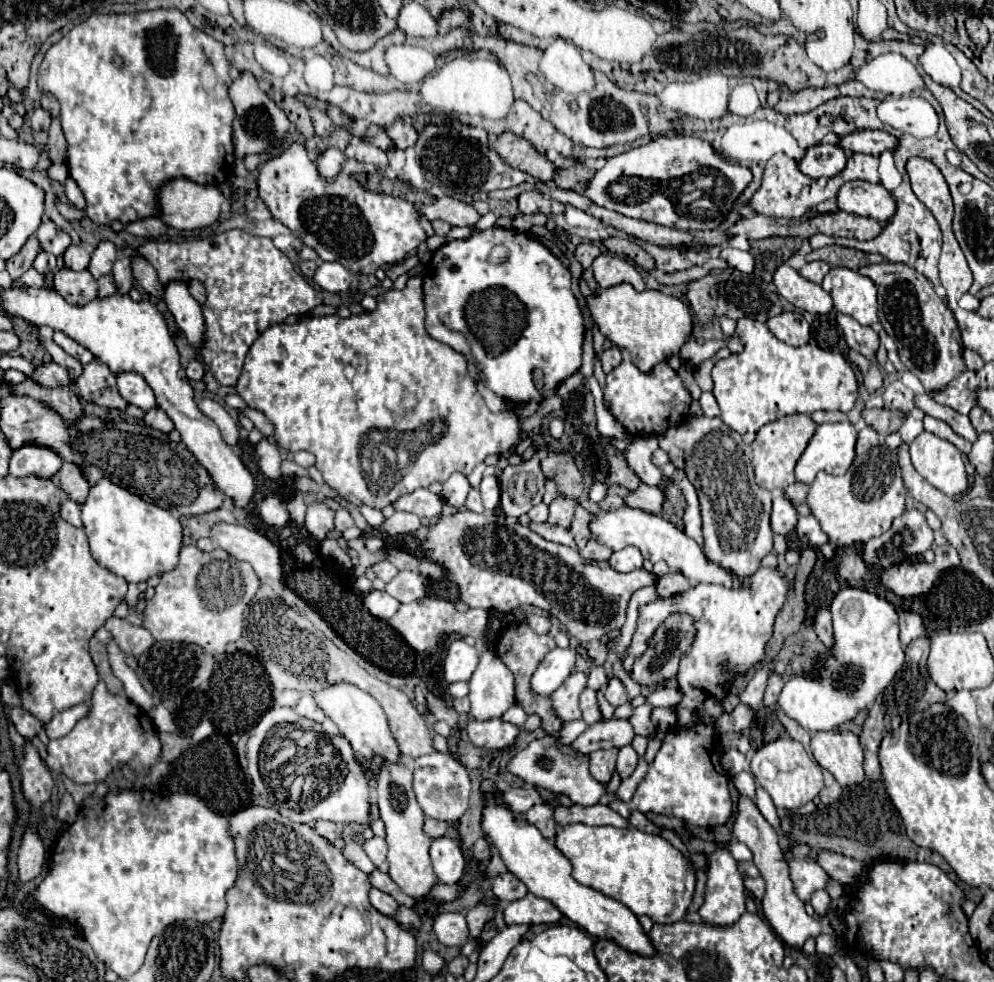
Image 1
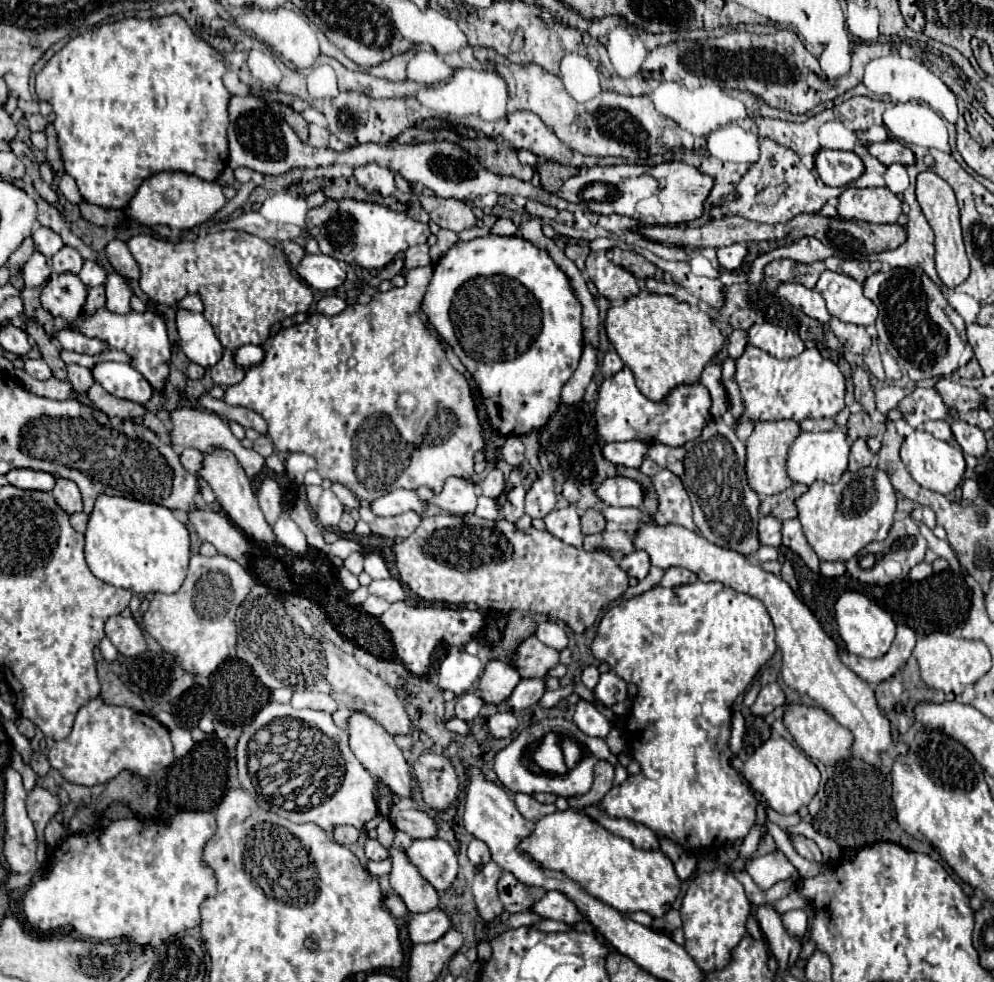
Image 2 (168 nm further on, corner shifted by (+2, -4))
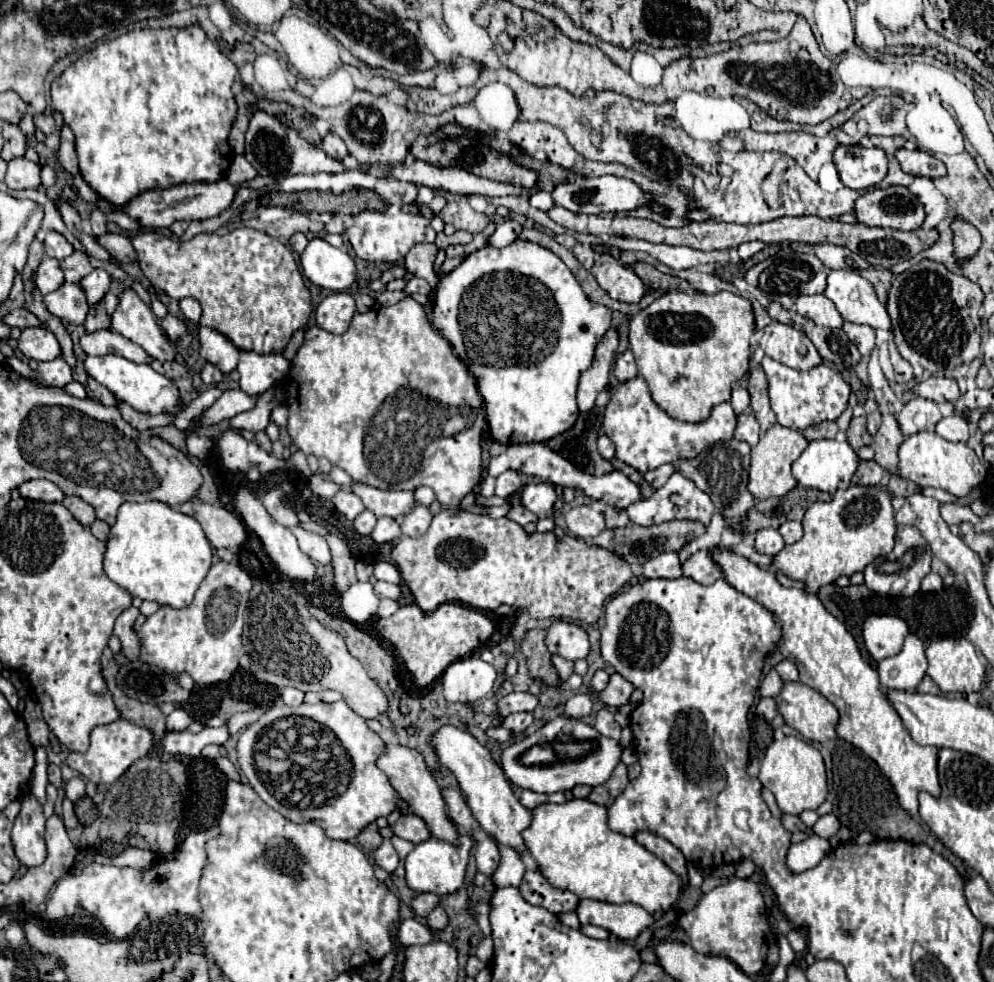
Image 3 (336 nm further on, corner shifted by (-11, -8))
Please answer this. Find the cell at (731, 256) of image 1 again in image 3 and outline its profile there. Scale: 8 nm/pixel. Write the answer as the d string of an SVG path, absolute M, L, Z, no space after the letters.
M746 242L746 244L740 244L738 248L736 248L736 252L738 252L738 256L740 256L740 260L748 260L748 258L752 258L756 252L760 252L762 248L764 248L766 244L764 242Z

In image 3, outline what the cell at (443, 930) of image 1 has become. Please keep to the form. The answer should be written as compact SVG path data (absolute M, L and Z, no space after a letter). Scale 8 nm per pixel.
M410 918L410 920L402 920L400 930L398 930L398 940L400 940L400 944L404 944L404 946L430 944L430 942L434 940L434 932L432 932L426 924Z

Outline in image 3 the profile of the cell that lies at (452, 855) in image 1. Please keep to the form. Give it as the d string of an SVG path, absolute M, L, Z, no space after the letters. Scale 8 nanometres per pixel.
M464 834L460 836L458 844L450 844L446 840L430 838L426 842L420 842L414 846L414 850L406 856L406 882L412 890L416 892L432 892L438 896L454 894L464 886L466 878L466 864L468 864L468 854L472 848L472 836Z

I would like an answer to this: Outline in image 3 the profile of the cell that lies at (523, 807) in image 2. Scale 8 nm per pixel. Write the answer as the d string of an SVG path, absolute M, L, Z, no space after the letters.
M524 790L522 796L520 796L520 802L528 810L534 810L534 808L538 808L542 804L564 804L566 802L566 796L564 796L564 792L556 792L556 794L536 794L536 792Z

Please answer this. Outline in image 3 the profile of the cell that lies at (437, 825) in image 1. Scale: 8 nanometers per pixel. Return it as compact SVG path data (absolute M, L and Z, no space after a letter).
M416 814L400 816L400 820L392 826L392 830L394 830L396 836L400 836L400 838L404 838L408 842L414 842L414 844L424 842L424 840L430 838L430 830L428 830L426 822Z

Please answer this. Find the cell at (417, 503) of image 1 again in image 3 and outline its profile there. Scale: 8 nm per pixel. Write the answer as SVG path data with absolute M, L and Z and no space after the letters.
M352 484L352 492L360 496L364 506L374 512L378 518L400 518L412 512L416 506L414 492L382 492L378 488L370 488L366 484Z

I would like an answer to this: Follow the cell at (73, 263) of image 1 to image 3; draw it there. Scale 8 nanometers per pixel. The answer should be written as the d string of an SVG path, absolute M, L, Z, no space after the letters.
M74 252L66 260L60 262L66 282L80 282L84 276L88 276L94 268L90 264L90 258L86 252Z

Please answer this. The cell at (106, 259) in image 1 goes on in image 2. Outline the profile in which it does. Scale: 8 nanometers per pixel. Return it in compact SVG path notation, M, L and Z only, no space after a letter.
M87 260L87 262L83 264L81 272L79 272L79 278L81 278L81 282L83 282L87 288L91 288L91 286L101 286L101 284L105 284L107 274L105 274L105 268L103 268L99 262Z

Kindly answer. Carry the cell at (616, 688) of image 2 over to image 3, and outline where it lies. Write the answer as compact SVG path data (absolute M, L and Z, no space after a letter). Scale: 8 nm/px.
M612 674L608 686L600 692L600 702L604 702L606 706L620 708L630 702L632 690L634 690L634 686L628 680L624 680L620 674Z

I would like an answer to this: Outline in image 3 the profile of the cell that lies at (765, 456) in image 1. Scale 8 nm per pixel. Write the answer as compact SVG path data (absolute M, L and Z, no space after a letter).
M774 424L768 432L760 436L760 442L752 448L752 462L750 462L750 472L748 472L750 474L748 488L756 500L780 498L780 496L786 496L792 488L796 488L796 480L790 474L790 466L802 454L806 446L808 446L808 440L802 436L802 432L782 428L780 424Z

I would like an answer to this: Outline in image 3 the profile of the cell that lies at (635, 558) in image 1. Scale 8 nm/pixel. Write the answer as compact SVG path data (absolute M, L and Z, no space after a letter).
M664 552L658 554L656 558L650 558L642 564L642 576L644 578L680 578L682 576L682 568L678 562L676 552Z

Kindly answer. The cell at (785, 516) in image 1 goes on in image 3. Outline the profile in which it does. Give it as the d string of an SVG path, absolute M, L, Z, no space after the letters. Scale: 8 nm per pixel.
M764 528L756 532L756 548L762 554L772 554L776 556L782 548L786 546L782 534L776 528Z

